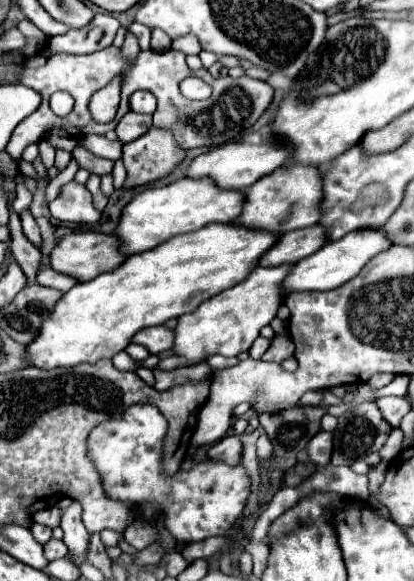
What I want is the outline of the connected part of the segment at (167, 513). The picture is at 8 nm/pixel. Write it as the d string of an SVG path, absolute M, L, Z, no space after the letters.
M131 405L121 417L101 421L87 437L87 455L93 461L103 491L109 499L155 505L163 517L165 529L179 543L195 543L213 535L225 535L243 513L251 495L251 479L243 465L225 465L223 461L195 461L189 471L179 469L169 475L163 469L163 439L167 421L153 405Z

